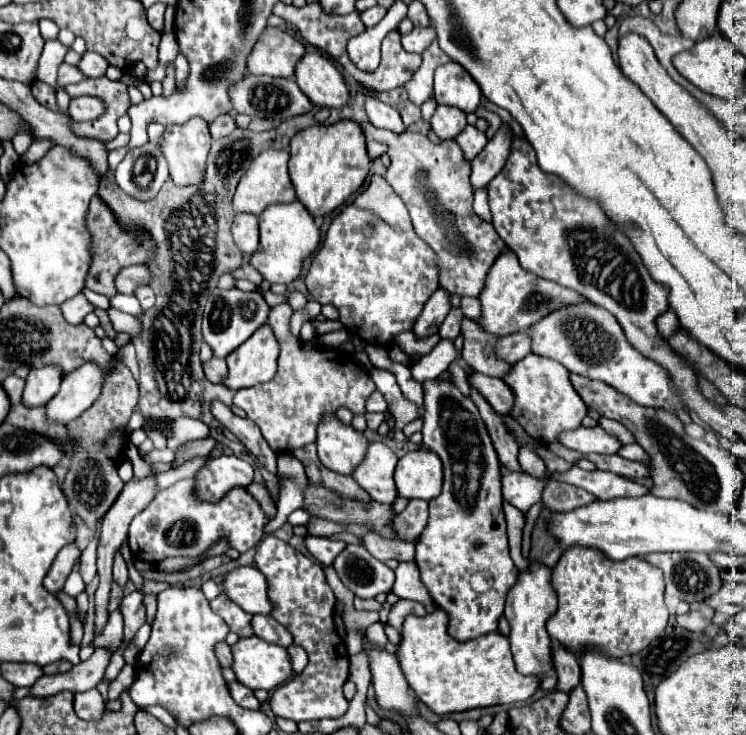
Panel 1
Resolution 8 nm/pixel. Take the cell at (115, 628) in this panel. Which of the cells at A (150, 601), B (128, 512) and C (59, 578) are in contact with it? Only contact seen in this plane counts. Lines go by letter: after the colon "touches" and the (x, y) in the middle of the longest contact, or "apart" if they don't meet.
A: apart
B: touches (104, 627)
C: apart

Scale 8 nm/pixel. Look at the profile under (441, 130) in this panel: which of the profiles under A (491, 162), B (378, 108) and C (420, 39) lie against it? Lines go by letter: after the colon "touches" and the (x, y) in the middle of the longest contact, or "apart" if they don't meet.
A: apart
B: apart
C: apart

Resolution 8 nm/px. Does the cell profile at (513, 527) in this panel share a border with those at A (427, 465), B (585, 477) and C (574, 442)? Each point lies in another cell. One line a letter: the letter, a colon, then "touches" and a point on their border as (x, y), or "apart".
A: apart
B: apart
C: apart

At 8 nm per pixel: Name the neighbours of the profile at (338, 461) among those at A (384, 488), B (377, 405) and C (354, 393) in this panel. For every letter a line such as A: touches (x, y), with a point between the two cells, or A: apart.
A: touches (362, 459)
B: apart
C: touches (319, 424)

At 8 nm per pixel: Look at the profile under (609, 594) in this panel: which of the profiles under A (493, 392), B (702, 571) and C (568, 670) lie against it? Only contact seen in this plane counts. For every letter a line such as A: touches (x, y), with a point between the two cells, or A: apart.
A: apart
B: touches (657, 567)
C: touches (566, 648)

